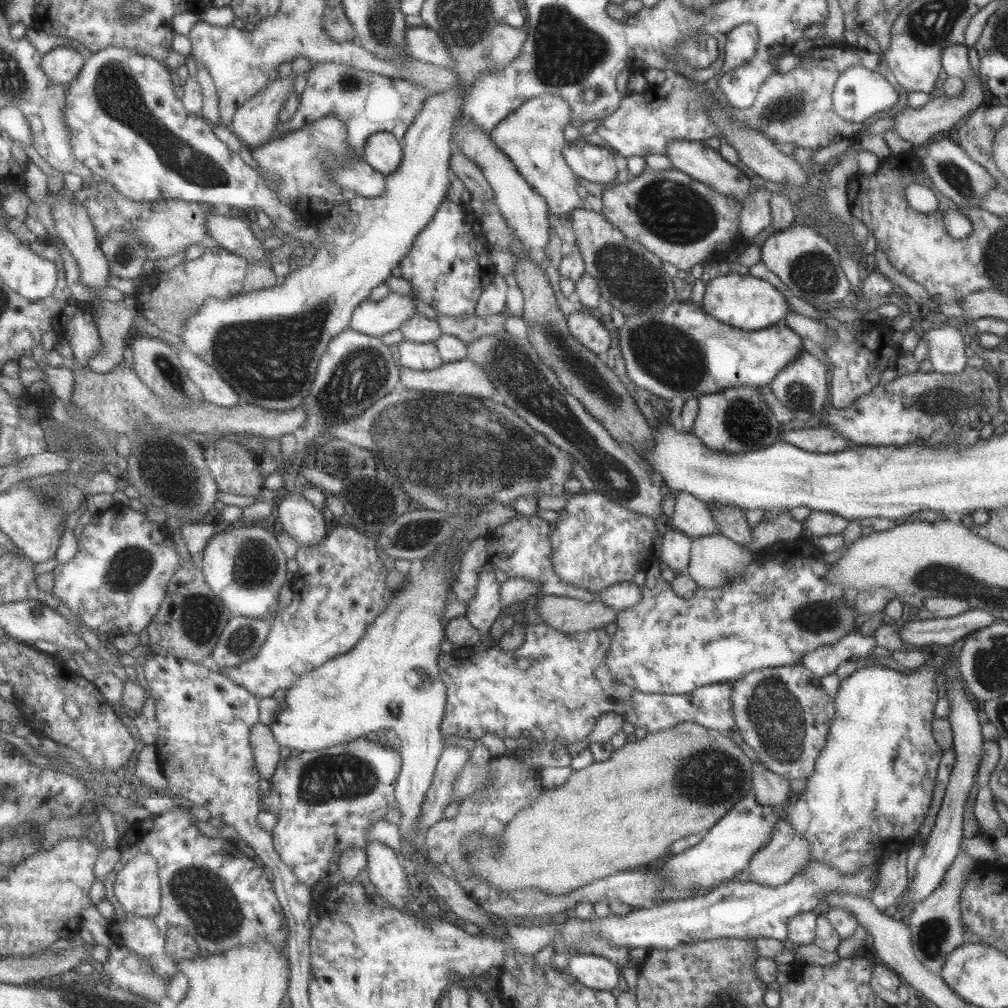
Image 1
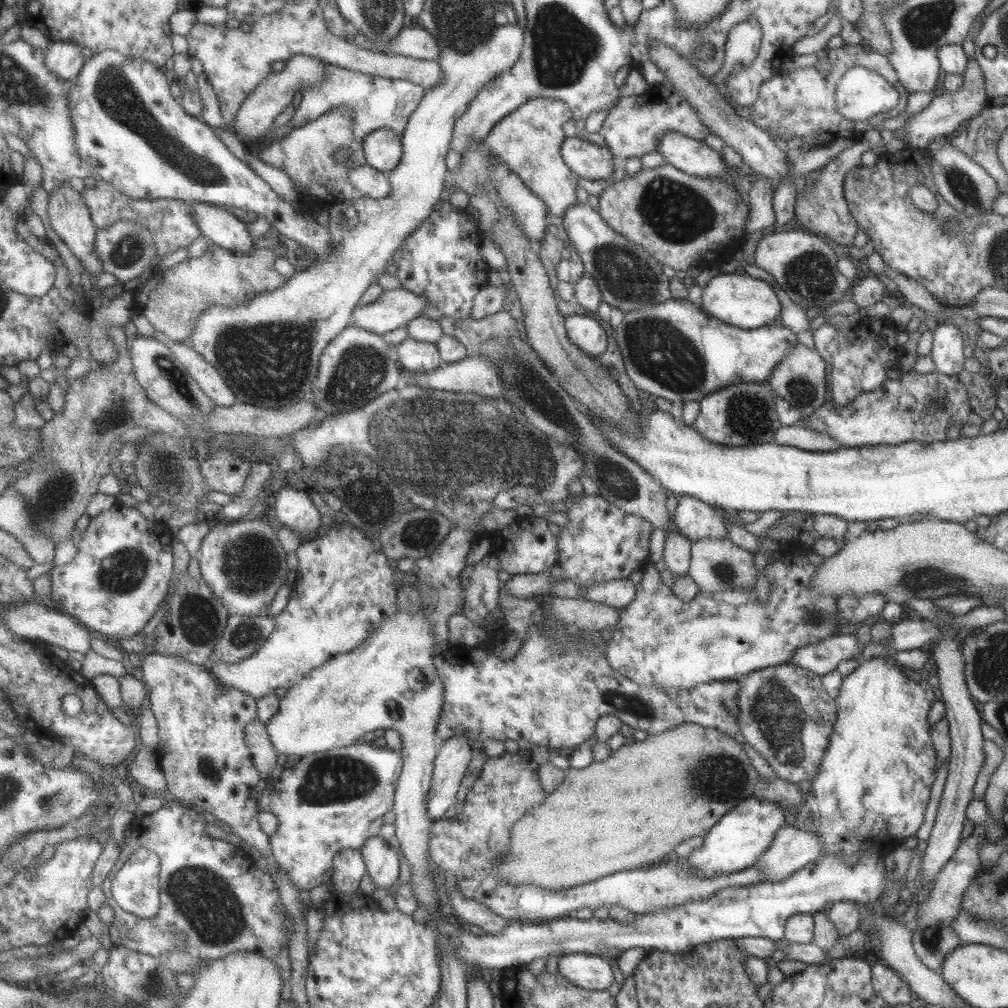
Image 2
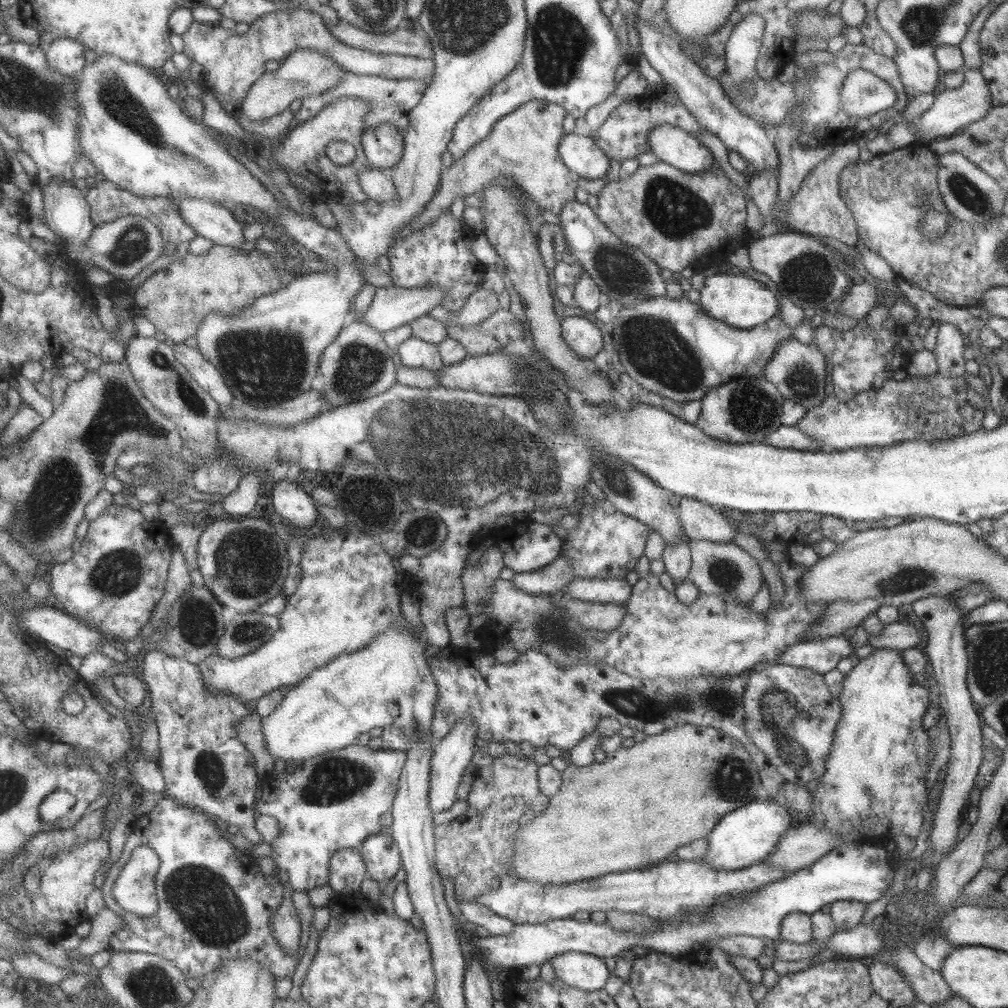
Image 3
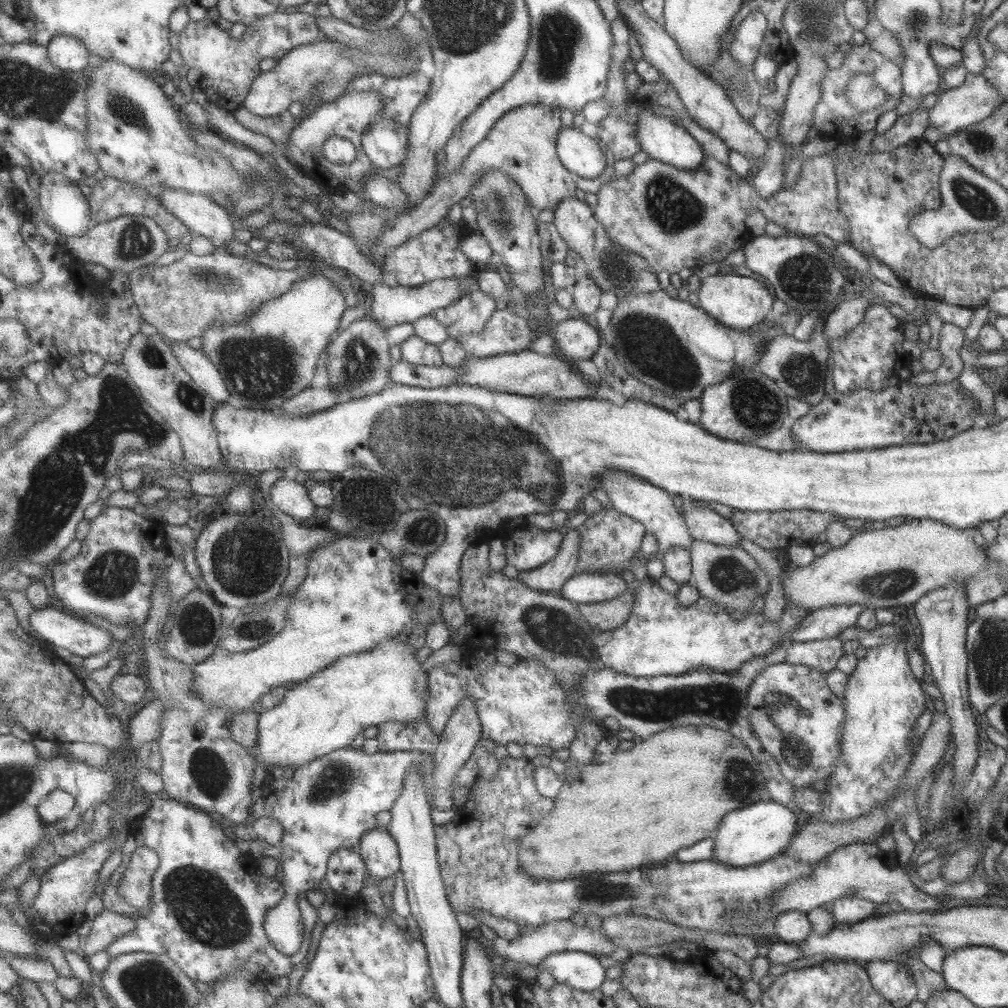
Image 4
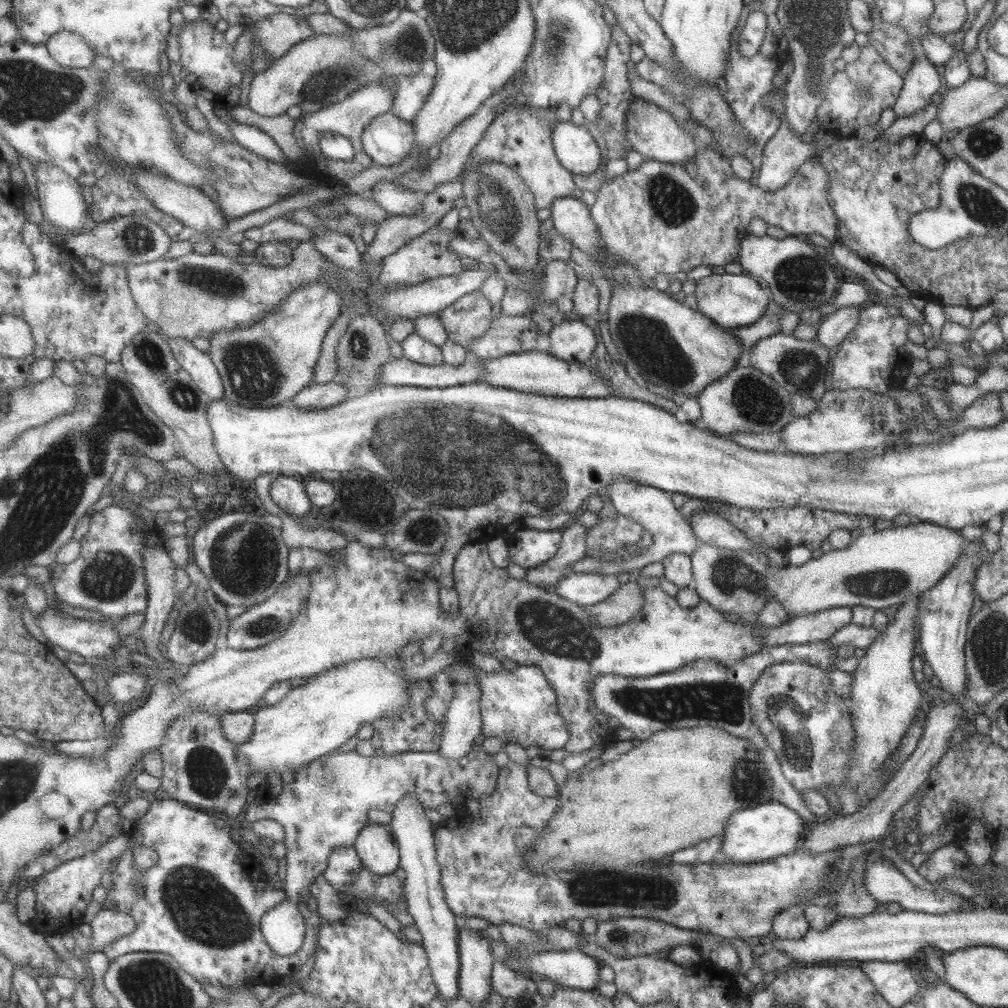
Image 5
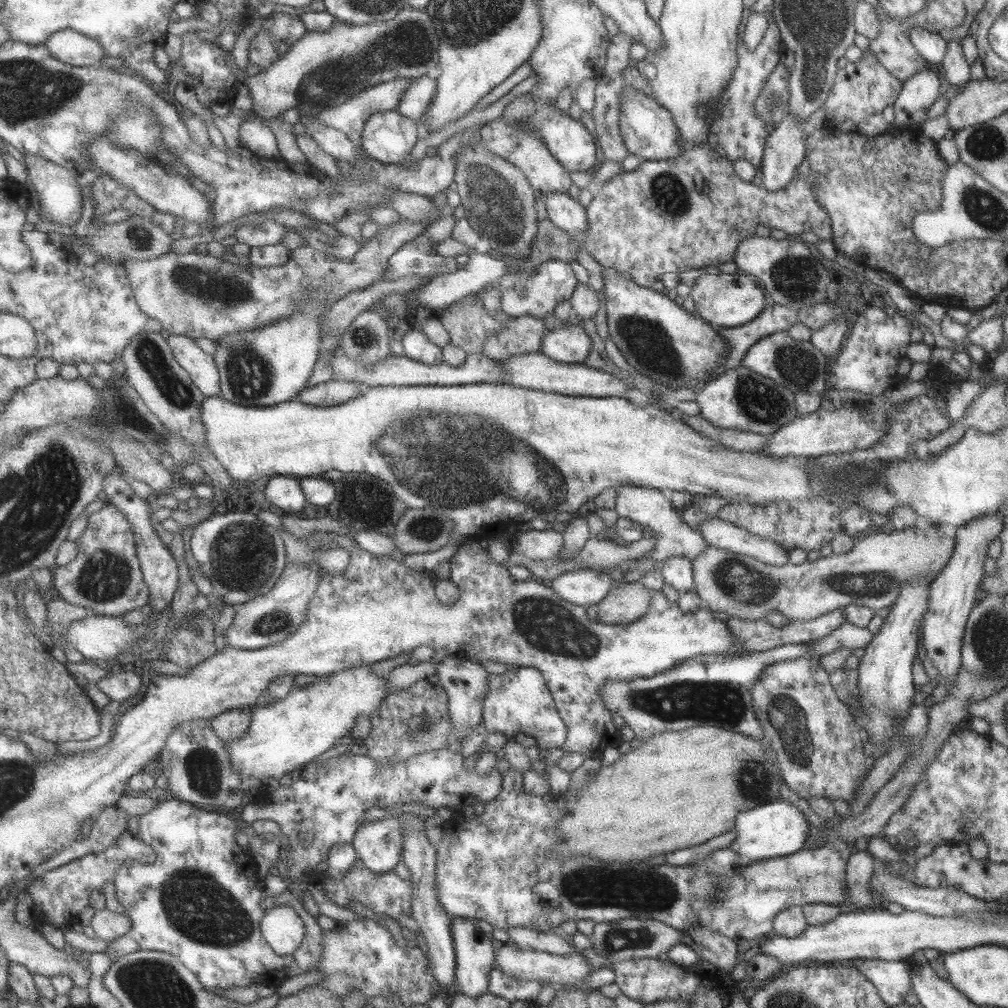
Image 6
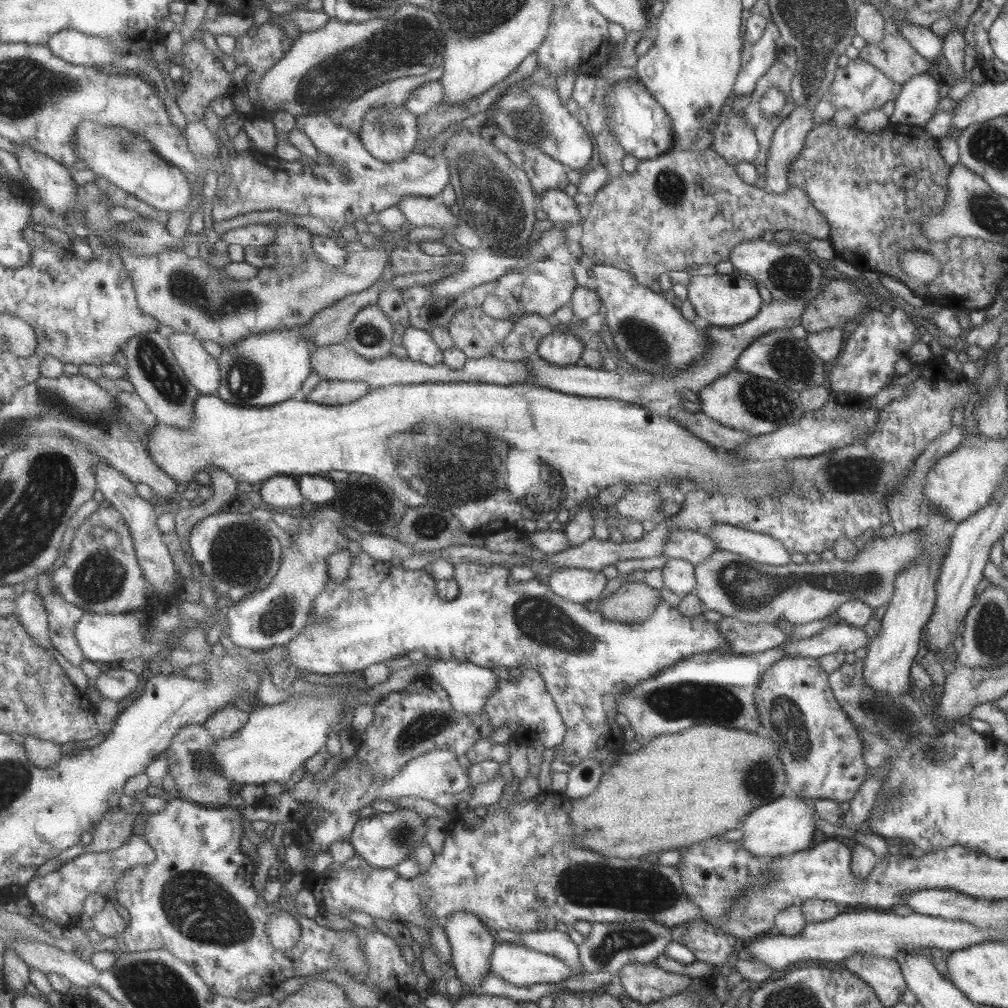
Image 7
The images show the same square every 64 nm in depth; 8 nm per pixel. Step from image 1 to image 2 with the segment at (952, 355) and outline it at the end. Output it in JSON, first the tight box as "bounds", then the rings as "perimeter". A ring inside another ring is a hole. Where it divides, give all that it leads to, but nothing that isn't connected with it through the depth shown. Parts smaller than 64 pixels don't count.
{"bounds":[930,324,964,376],"perimeter":[[[937,324],[930,350],[936,372],[953,376],[964,369],[962,332],[952,324]]]}

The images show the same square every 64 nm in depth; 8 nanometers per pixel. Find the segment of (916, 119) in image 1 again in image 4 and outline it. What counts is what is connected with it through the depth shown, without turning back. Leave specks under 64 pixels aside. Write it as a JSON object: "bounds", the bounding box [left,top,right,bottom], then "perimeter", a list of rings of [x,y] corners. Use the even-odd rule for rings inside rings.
{"bounds":[929,73,1003,137],"perimeter":[[[967,73],[965,80],[957,88],[937,92],[937,101],[929,112],[929,125],[937,128],[937,132],[946,137],[962,131],[970,124],[987,118],[1003,102],[995,86],[991,86],[982,74]]]}

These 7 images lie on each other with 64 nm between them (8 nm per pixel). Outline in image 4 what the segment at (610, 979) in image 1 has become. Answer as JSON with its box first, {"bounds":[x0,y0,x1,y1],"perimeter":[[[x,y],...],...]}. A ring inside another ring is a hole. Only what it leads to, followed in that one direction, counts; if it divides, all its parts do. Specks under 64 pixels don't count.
{"bounds":[538,951,605,991],"perimeter":[[[565,951],[549,954],[538,970],[547,970],[558,983],[571,985],[581,991],[595,991],[605,980],[605,968],[596,955],[588,952]]]}

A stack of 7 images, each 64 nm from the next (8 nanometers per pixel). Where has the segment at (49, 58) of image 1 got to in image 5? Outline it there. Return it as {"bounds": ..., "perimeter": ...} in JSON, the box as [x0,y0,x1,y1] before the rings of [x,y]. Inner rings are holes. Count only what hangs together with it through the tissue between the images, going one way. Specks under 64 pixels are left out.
{"bounds":[46,30,97,68],"perimeter":[[[65,30],[54,35],[46,44],[50,49],[51,56],[71,68],[92,67],[97,52],[91,44],[87,43],[80,35]]]}

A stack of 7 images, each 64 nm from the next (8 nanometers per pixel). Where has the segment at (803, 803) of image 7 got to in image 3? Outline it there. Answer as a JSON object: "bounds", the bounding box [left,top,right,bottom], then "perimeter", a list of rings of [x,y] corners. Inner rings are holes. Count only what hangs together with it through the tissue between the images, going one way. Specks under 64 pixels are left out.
{"bounds":[700,799,791,871],"perimeter":[[[753,799],[744,806],[727,812],[717,821],[707,838],[707,851],[700,858],[700,862],[711,866],[713,870],[729,871],[759,864],[772,854],[779,837],[789,828],[791,828],[791,817],[780,801]]]}

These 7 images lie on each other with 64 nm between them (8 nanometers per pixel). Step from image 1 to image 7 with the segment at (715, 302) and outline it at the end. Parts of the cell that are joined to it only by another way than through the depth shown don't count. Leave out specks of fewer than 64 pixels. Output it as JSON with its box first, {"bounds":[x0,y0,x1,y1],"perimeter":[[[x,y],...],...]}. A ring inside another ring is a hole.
{"bounds":[687,274,762,327],"perimeter":[[[713,274],[713,276],[690,276],[687,299],[697,314],[699,323],[716,327],[732,327],[743,324],[757,315],[762,300],[752,280],[742,274]]]}

